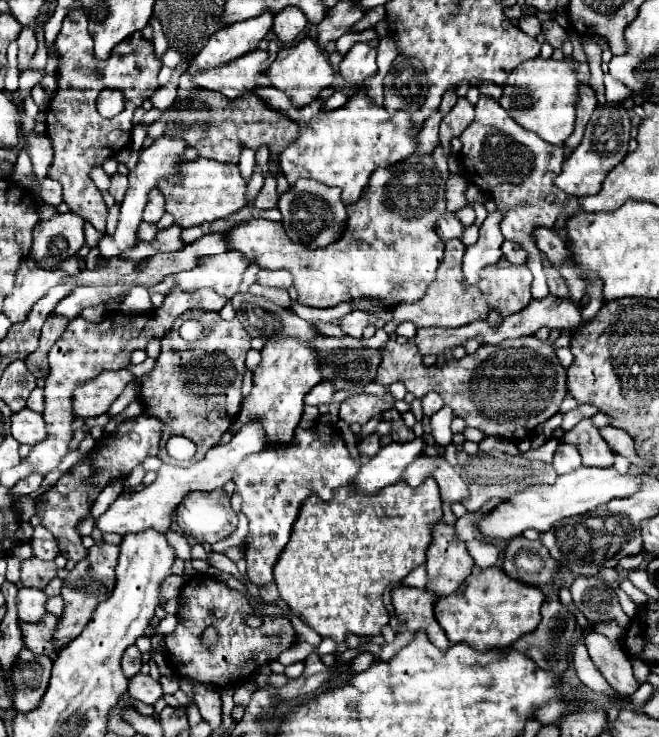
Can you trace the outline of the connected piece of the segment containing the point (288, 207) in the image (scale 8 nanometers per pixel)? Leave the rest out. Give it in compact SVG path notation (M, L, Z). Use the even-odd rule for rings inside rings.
M296 180L296 184L278 198L278 210L282 214L286 234L294 238L294 242L302 242L306 246L326 246L334 242L334 238L340 238L342 230L346 228L346 208L340 194L342 190L326 186L318 180Z

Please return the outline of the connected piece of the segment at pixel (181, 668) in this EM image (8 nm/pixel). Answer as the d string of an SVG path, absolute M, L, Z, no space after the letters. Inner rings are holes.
M186 582L180 592L178 616L182 622L172 634L166 636L166 654L172 660L178 674L190 674L194 680L222 688L234 680L244 680L254 674L254 670L270 660L276 660L280 652L294 644L294 630L286 618L262 618L260 628L250 628L244 616L250 612L246 598L238 598L236 590L228 590L222 582ZM206 626L218 630L218 644L214 648L204 648L198 638ZM274 640L280 640L274 644Z

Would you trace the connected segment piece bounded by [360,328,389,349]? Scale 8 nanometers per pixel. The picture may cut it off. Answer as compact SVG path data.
M380 328L376 330L376 333L372 337L363 337L360 342L362 342L362 346L366 346L366 348L380 349L388 340L389 335L384 331L383 328Z

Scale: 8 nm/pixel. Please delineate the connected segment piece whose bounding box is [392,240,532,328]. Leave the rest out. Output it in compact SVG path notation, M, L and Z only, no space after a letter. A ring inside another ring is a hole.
M458 240L448 242L448 244L450 246L446 246L446 254L444 254L444 260L442 260L442 264L438 268L436 280L428 286L426 294L420 300L416 300L416 302L402 302L402 304L392 308L394 320L398 324L408 320L416 328L422 328L422 326L458 328L458 326L466 326L466 324L470 324L470 322L474 322L478 318L486 318L490 308L500 310L500 314L512 314L512 312L522 310L532 300L532 296L530 296L532 276L530 276L530 270L524 268L524 264L522 266L508 266L504 262L504 264L488 266L488 268L482 270L482 278L480 278L478 286L462 286L462 250L464 250L464 244L458 242ZM504 268L510 268L512 288L516 288L510 294L504 292L504 284L508 280L508 278L502 278L504 276ZM498 272L502 272L502 274L498 274Z

